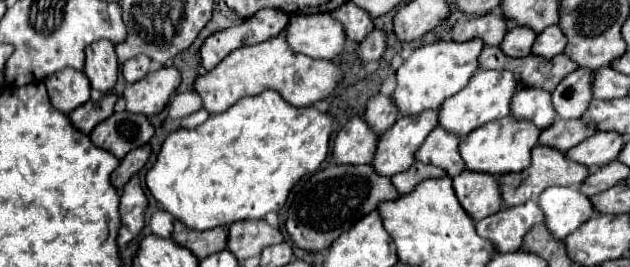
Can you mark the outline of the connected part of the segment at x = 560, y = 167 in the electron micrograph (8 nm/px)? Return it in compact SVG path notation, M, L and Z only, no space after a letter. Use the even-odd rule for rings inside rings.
M538 144L532 150L532 160L530 160L530 166L526 170L520 170L518 174L500 174L498 182L500 182L504 204L518 206L518 204L528 202L530 194L532 194L532 198L536 198L550 186L574 186L574 188L578 188L588 178L588 174L590 174L590 170L586 166L568 160L564 152L560 152L552 146Z

